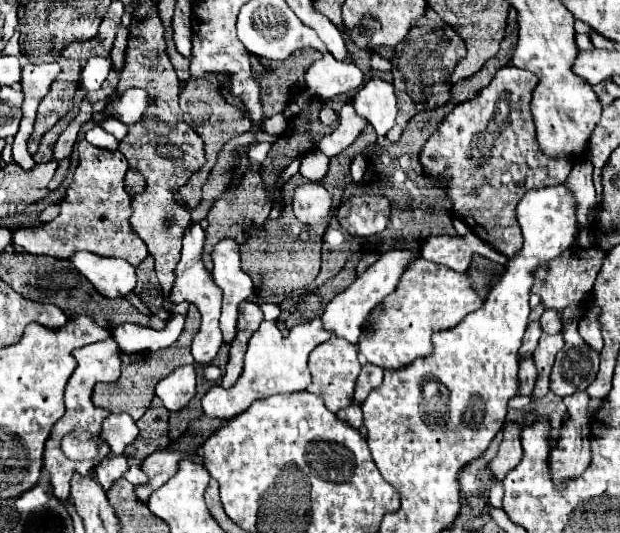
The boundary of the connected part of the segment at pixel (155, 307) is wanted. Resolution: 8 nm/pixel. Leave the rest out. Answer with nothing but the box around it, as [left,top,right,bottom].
[134,255,168,319]

